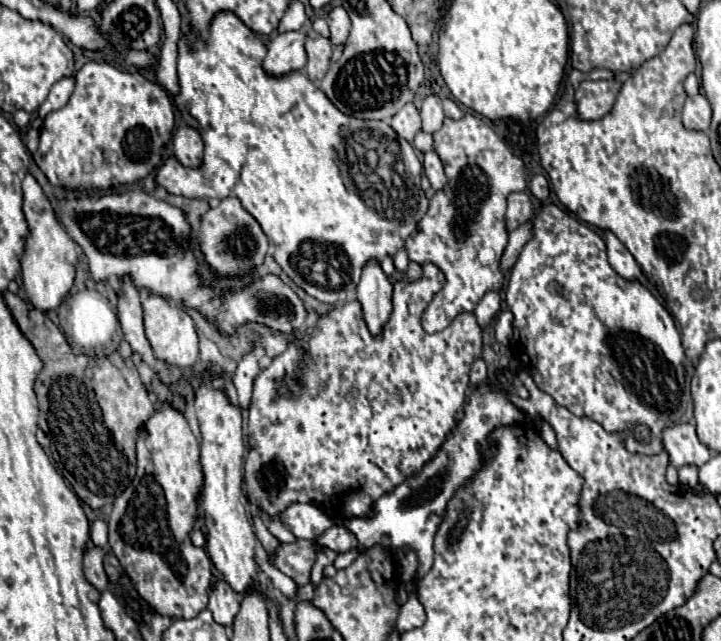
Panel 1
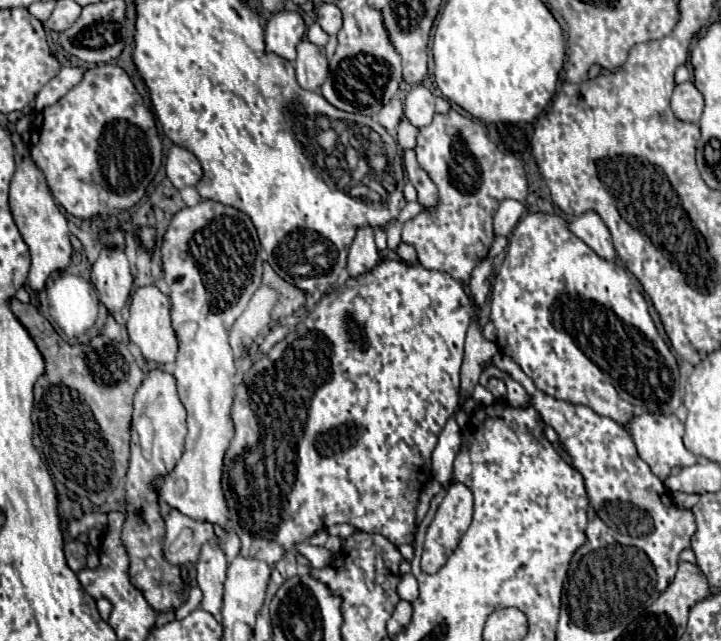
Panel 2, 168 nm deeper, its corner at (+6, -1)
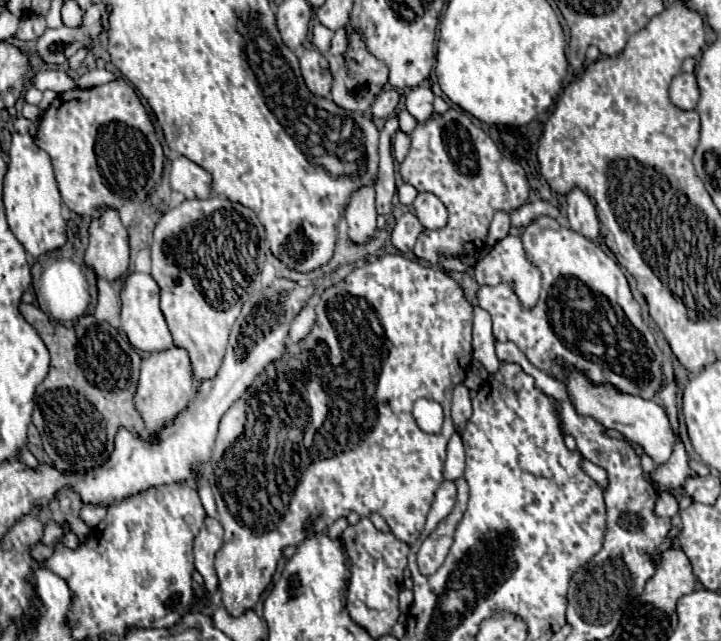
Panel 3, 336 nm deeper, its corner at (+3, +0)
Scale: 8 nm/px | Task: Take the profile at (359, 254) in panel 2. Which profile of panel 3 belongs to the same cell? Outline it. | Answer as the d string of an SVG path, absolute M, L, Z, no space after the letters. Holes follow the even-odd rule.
M362 187L350 199L346 209L348 241L352 245L366 245L374 239L376 231L376 209L374 209L374 189Z

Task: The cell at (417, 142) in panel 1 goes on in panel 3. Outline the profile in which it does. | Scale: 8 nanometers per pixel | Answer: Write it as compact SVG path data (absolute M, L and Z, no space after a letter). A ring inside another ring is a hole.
M402 109L402 111L398 113L398 123L400 123L400 129L402 129L406 135L410 135L410 133L414 131L414 127L418 125L418 121L416 121L406 109Z

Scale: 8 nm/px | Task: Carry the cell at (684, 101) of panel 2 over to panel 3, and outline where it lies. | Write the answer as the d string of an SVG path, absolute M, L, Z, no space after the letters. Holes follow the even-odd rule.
M680 73L672 79L670 83L670 101L682 109L682 111L692 111L696 109L700 91L696 85L694 73Z

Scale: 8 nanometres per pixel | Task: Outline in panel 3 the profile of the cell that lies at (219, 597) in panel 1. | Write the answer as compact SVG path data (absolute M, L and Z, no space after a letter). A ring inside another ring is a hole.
M206 517L204 529L194 539L194 565L198 573L204 577L204 585L208 593L216 593L218 589L218 577L214 569L216 553L224 545L224 529L218 523L218 519Z

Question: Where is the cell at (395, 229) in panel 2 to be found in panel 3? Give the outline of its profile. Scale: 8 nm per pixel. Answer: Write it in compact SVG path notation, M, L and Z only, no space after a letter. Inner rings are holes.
M396 117L386 119L380 129L380 175L376 187L376 211L378 215L392 217L392 197L396 195L394 185L394 157L392 157L392 135L398 131Z

